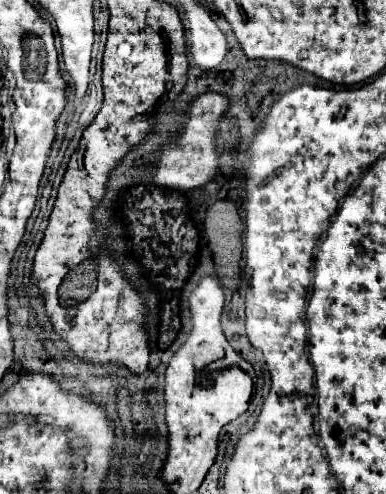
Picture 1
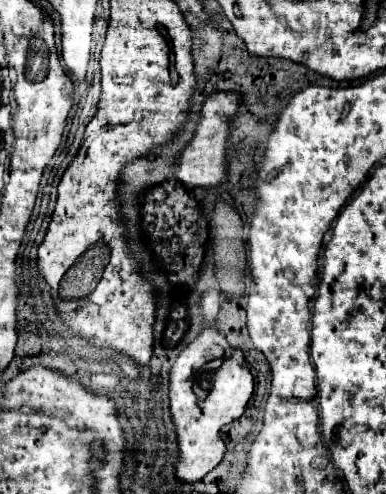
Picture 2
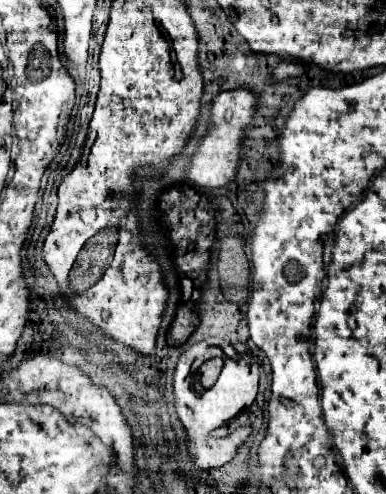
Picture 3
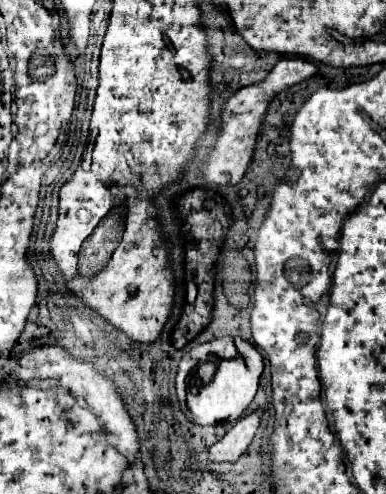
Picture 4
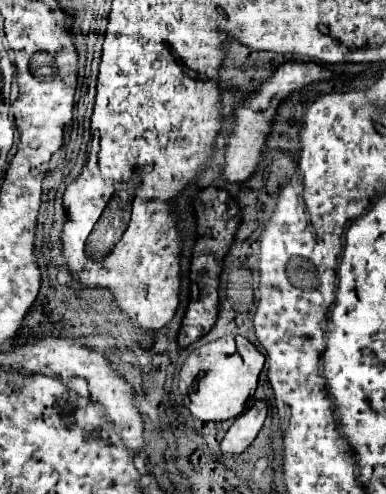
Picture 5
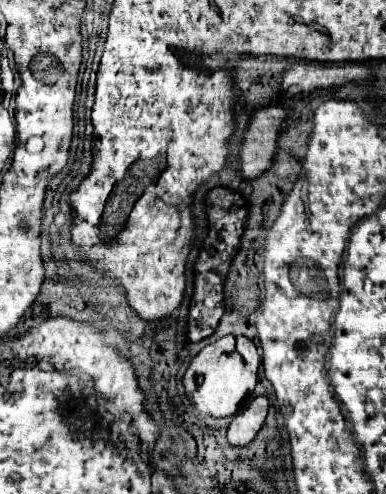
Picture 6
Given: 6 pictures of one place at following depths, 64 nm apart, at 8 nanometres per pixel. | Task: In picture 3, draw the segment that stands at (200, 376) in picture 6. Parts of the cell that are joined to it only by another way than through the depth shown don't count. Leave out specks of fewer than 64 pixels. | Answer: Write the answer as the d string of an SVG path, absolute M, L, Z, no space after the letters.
M188 352L182 354L182 358L176 366L176 372L174 372L174 394L176 394L174 404L176 404L176 414L188 436L188 452L190 452L192 464L196 468L200 468L200 470L220 468L228 460L232 460L232 456L236 454L236 448L240 446L240 440L238 442L220 440L210 434L216 428L220 428L222 424L228 424L230 420L234 420L244 408L248 408L254 402L256 392L258 392L258 382L254 382L254 378L250 374L250 362L246 360L246 356L238 356L238 358L224 358L224 370L222 370L220 378L216 380L216 384L212 388L204 390L202 396L196 396Z

